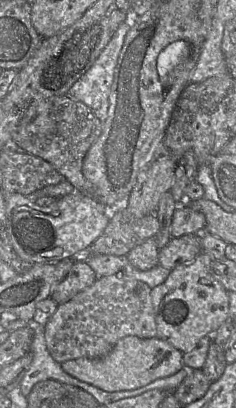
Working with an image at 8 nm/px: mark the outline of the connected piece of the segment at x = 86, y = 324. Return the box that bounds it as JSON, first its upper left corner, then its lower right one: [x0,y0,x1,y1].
[44,275,157,363]

